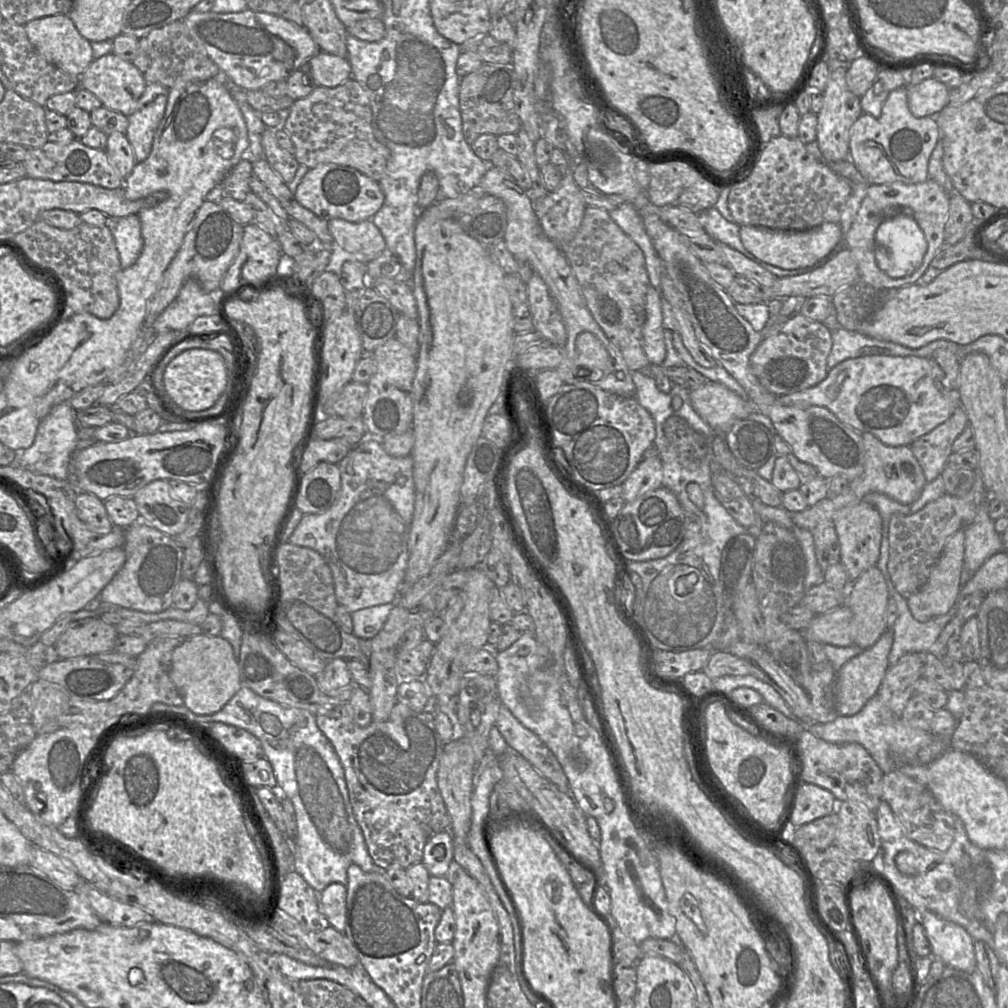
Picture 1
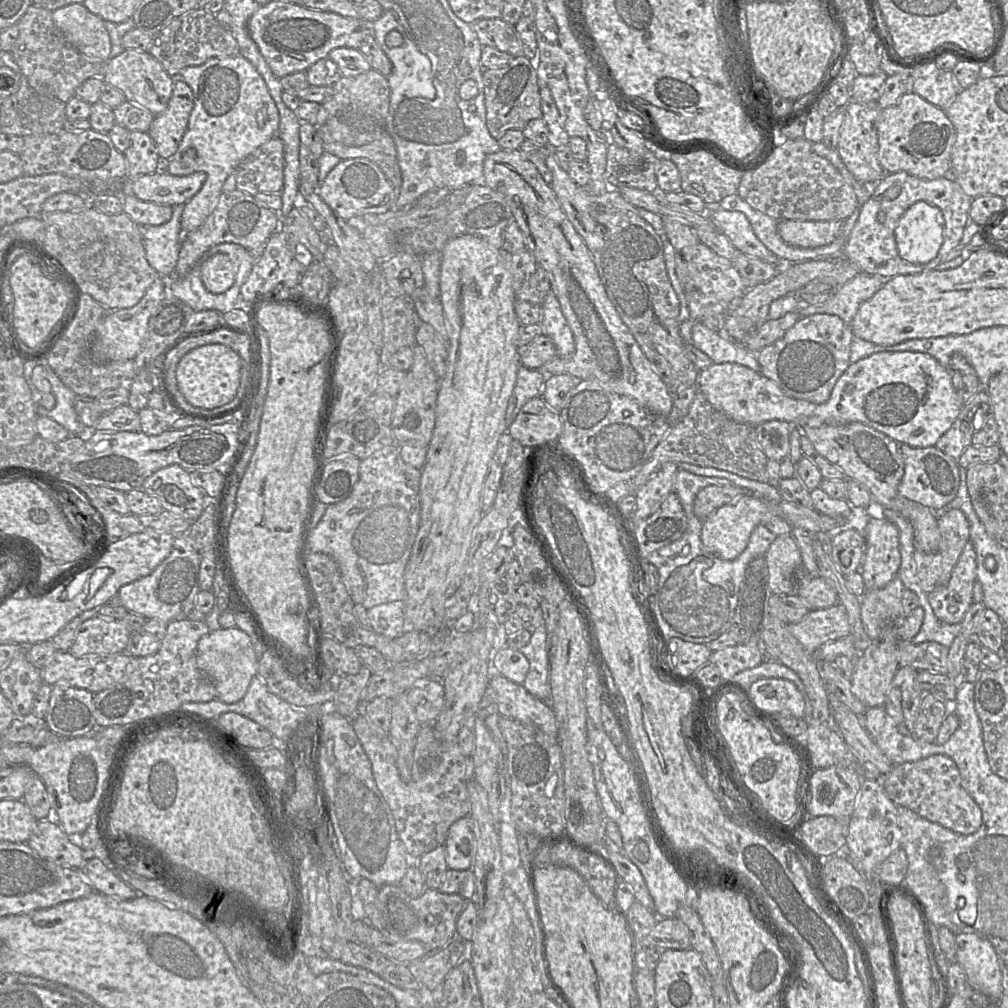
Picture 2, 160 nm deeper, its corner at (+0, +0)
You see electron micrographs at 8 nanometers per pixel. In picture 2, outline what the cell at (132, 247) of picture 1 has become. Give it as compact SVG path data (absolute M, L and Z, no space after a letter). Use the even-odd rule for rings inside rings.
M176 205L172 218L158 226L143 227L143 245L149 264L167 281L173 281L169 277L174 274L177 265L180 248L183 242L183 231L181 229L182 205Z

